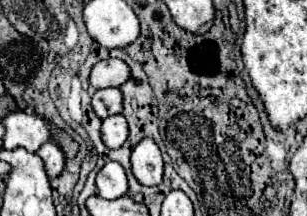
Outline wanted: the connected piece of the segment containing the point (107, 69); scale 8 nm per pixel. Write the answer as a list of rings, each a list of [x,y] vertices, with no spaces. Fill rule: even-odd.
[[[103,59],[99,61],[89,75],[89,83],[95,89],[119,87],[129,79],[129,67],[121,59]]]

